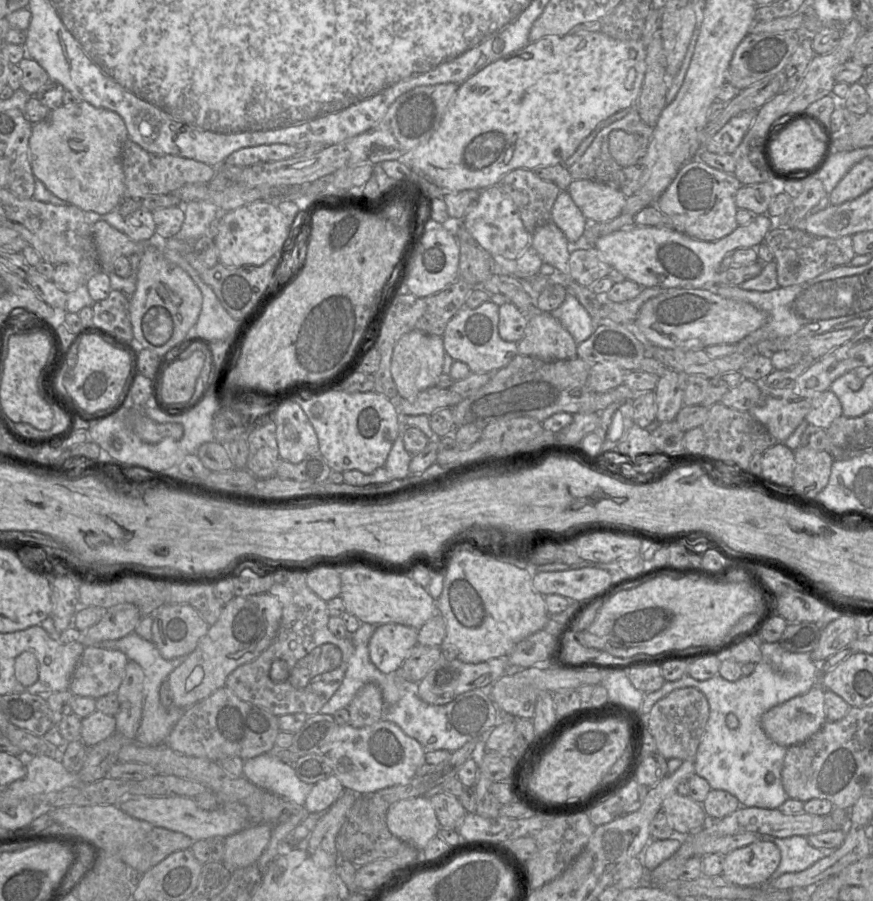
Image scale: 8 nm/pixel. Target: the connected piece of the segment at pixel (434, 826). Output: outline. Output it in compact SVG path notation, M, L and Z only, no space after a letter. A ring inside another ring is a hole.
M425 796L392 804L386 813L386 823L393 835L418 850L423 850L441 828L430 799Z

